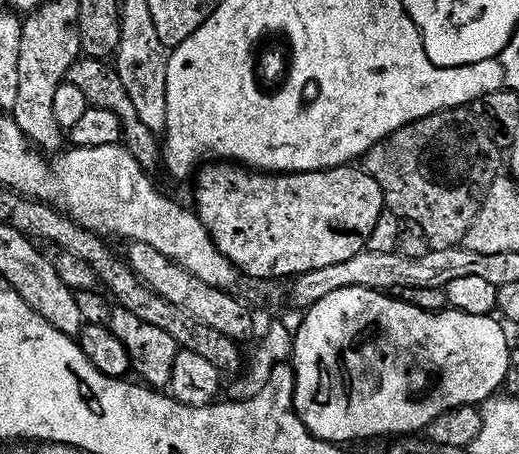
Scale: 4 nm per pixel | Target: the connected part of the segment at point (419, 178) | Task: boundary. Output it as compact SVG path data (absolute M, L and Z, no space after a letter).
M467 107L452 108L407 124L381 144L374 145L362 160L363 171L369 172L374 182L382 186L387 211L409 225L417 224L416 228L428 241L429 249L434 251L457 247L463 241L466 230L470 230L480 212L484 193L494 176L494 172L488 169L488 136L468 112L471 111Z

